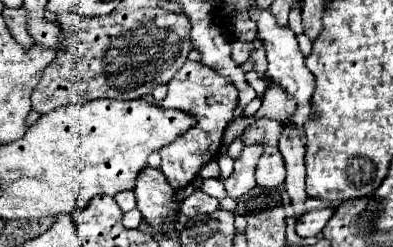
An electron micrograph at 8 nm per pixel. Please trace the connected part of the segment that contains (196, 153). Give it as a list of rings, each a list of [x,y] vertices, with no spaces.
[[[186,62],[176,76],[168,84],[168,94],[160,102],[162,108],[178,108],[192,116],[198,116],[196,126],[190,128],[186,134],[182,134],[178,140],[168,144],[160,150],[162,156],[162,172],[166,174],[168,182],[178,190],[192,184],[192,180],[198,176],[200,168],[216,158],[220,154],[222,146],[222,134],[232,120],[232,114],[238,106],[238,90],[230,80],[222,80],[218,72],[212,68],[206,68],[202,62]]]

